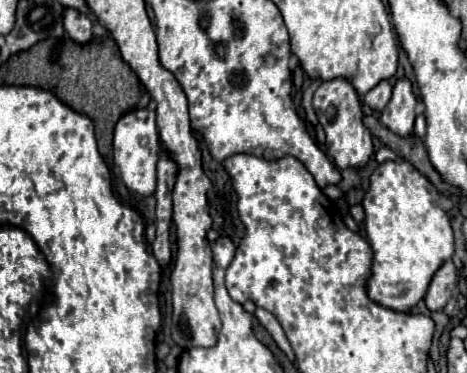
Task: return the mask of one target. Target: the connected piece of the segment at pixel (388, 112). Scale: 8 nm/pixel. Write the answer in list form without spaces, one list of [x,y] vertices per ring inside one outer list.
[[[401,76],[401,78],[397,78],[397,82],[393,86],[393,96],[391,96],[389,104],[381,112],[381,122],[395,134],[409,136],[409,134],[413,134],[415,106],[417,106],[417,98],[411,90],[411,82],[405,76]]]

